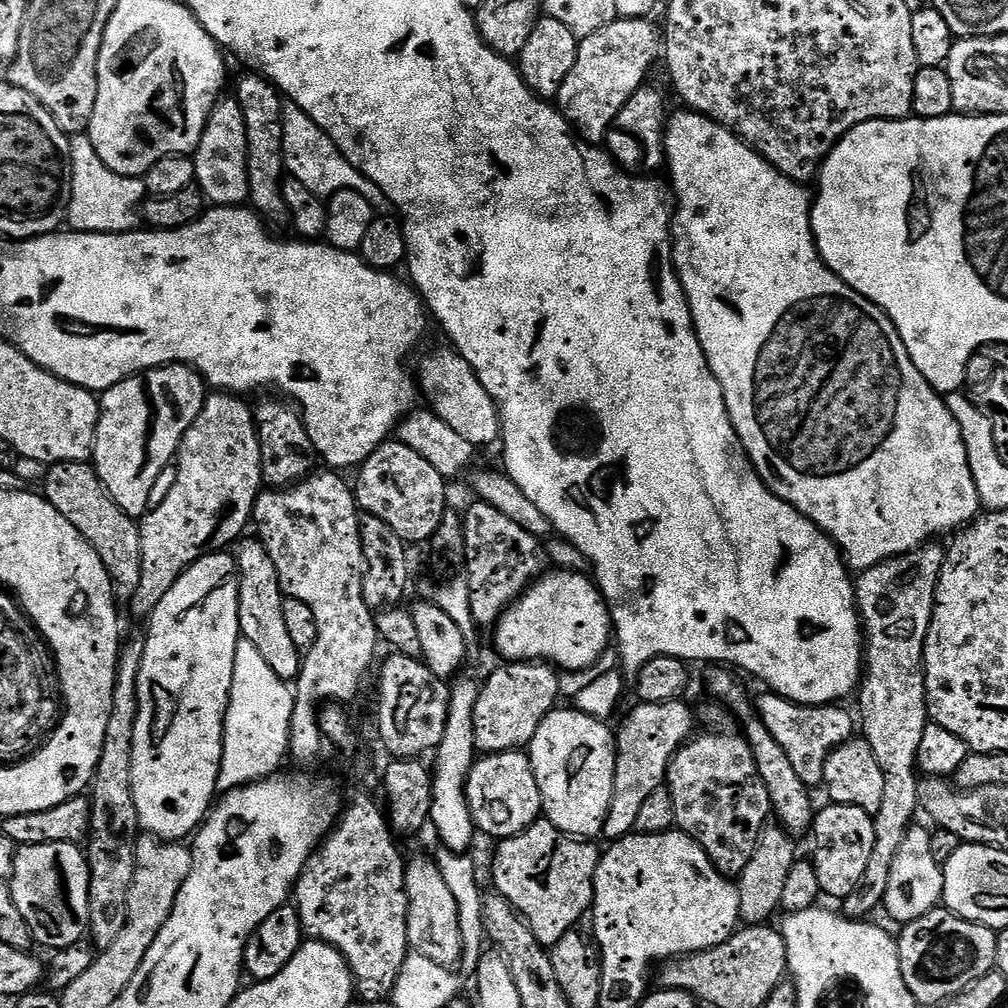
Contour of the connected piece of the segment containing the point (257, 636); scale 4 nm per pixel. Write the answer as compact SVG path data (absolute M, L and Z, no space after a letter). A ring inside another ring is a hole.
M244 538L235 545L236 573L240 575L240 597L238 598L238 622L241 637L258 649L262 658L285 682L295 682L300 677L302 654L286 630L282 615L282 606L286 599L285 589L278 582L278 570L274 570L274 561L266 554L259 539Z

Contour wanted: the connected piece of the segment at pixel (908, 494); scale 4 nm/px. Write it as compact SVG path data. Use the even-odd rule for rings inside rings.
M683 111L671 113L664 132L666 172L672 175L670 188L676 203L672 262L676 265L676 276L692 311L692 325L696 327L698 342L714 378L718 378L722 386L730 422L762 482L778 498L813 520L840 549L849 569L856 574L865 572L878 562L889 560L891 556L900 556L919 548L921 544L935 541L943 532L952 534L971 524L981 515L982 505L968 465L962 430L958 430L958 422L954 422L954 414L950 414L945 397L936 392L930 382L922 378L922 374L918 374L918 366L914 366L894 322L890 322L879 306L858 294L858 290L846 286L846 282L842 282L842 278L826 266L816 245L816 236L812 233L814 200L810 192L804 189L807 187L799 180L783 176L769 160L729 128L715 124L701 112Z

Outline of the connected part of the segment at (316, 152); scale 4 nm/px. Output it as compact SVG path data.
M291 102L284 105L284 167L291 179L302 182L302 186L316 196L327 198L342 190L354 190L370 202L373 213L388 214L393 211L390 198L386 198L386 194L382 194L382 190L378 190L378 186L374 186L374 182L367 180L358 169L350 166L332 139L297 104Z

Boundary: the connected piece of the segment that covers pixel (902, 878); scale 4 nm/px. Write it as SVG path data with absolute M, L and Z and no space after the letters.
M914 826L902 842L902 850L898 850L894 866L890 866L890 886L886 886L882 908L883 911L888 911L890 919L897 920L897 925L914 922L941 903L944 894L944 870L942 865L934 862L930 850L931 838L932 832L929 829Z

